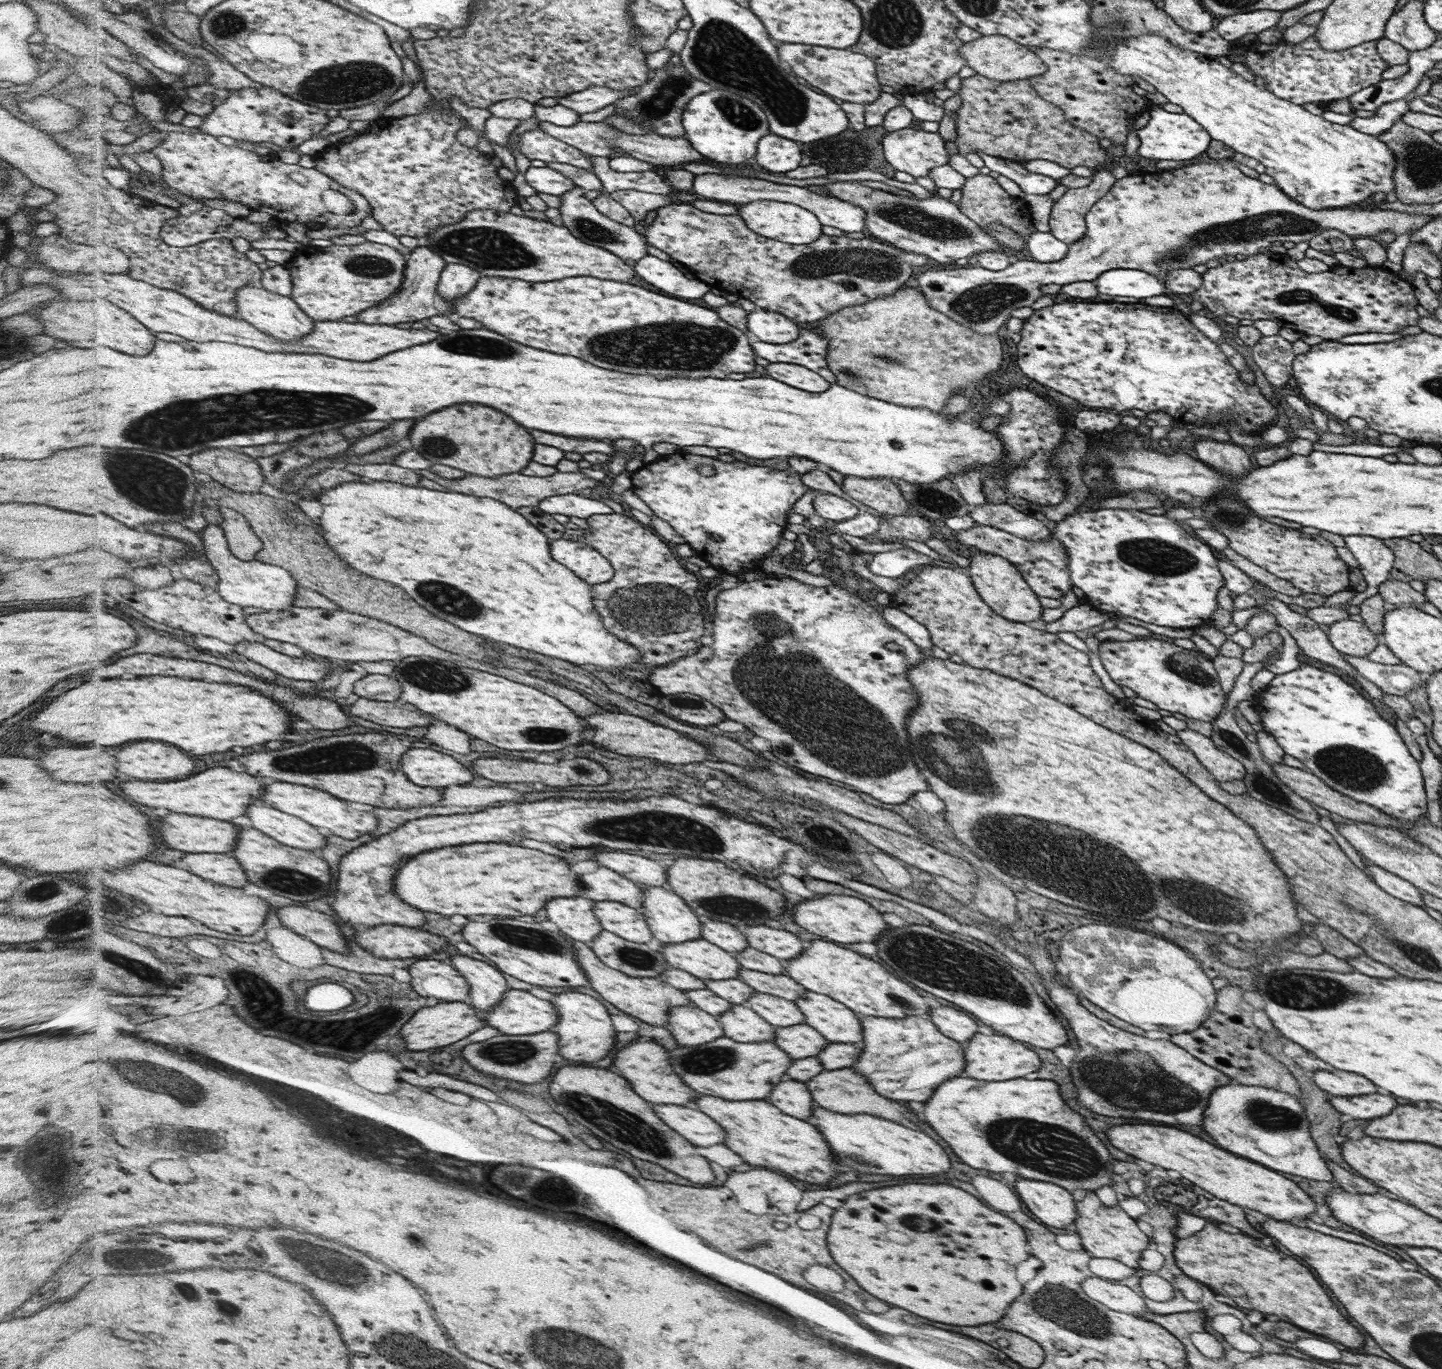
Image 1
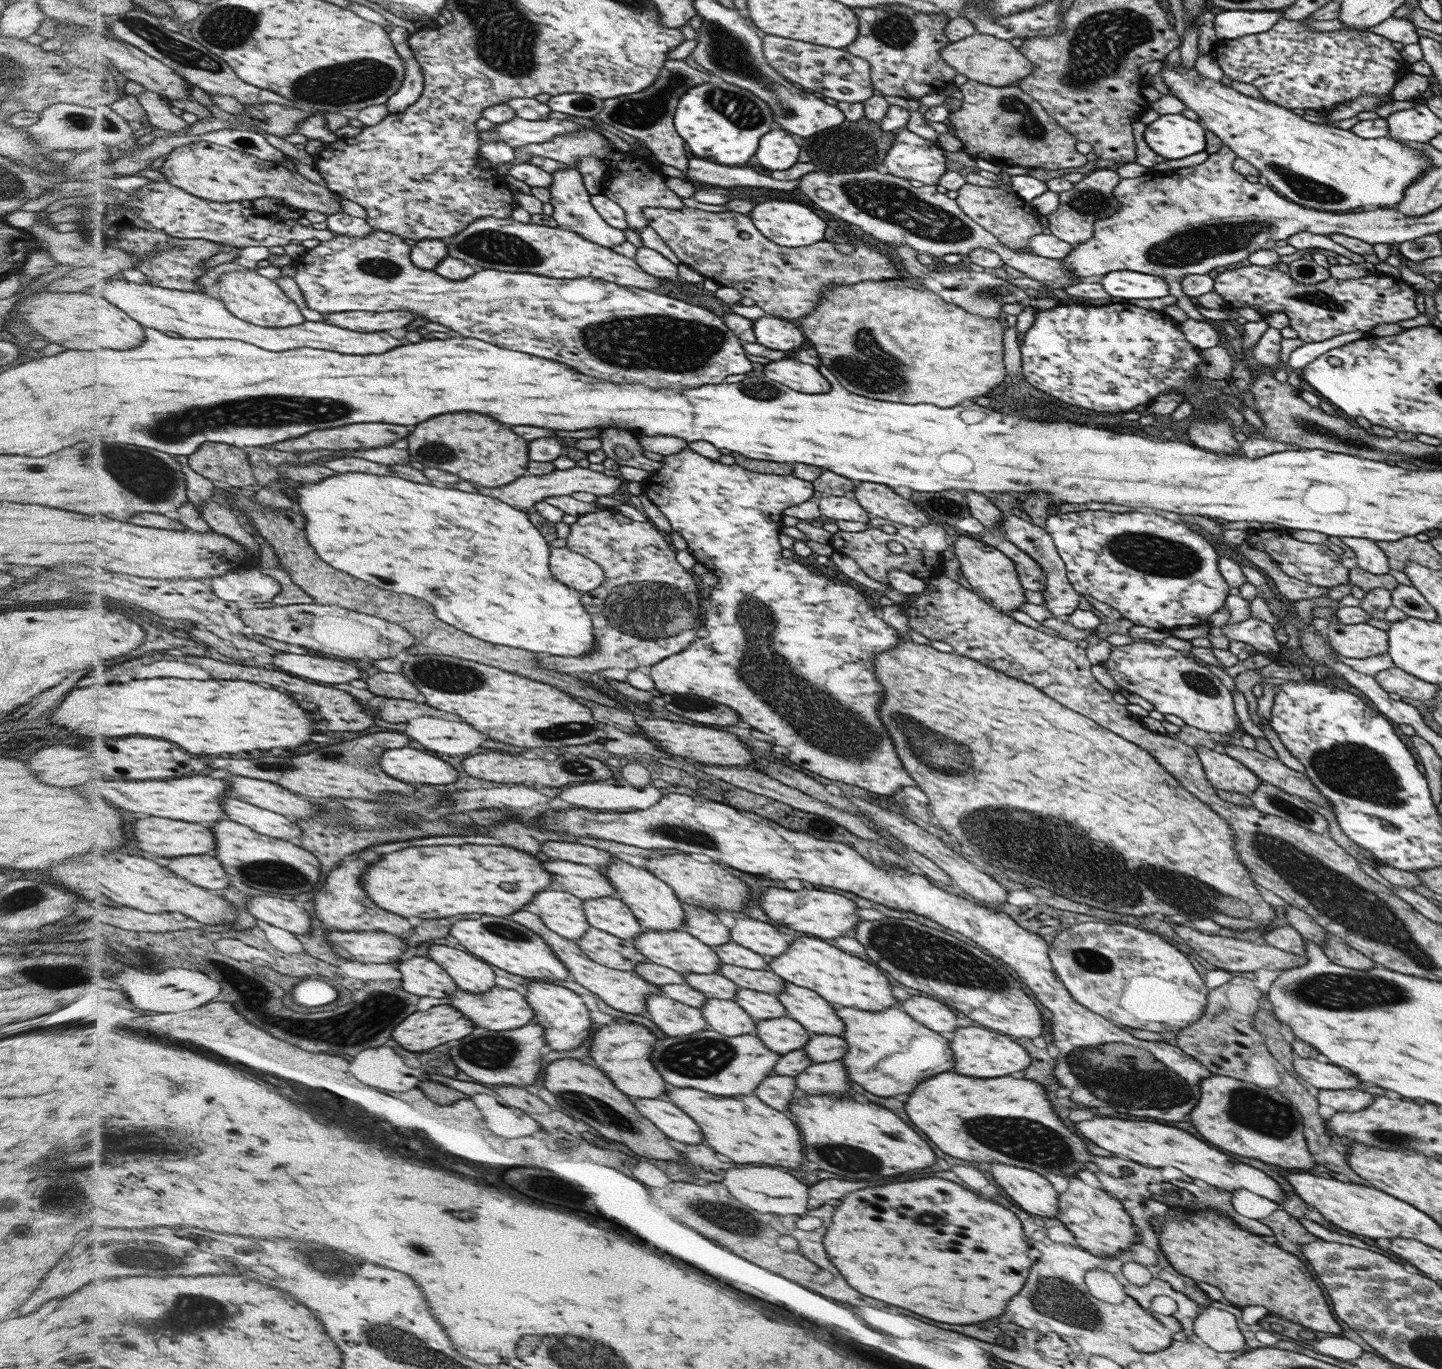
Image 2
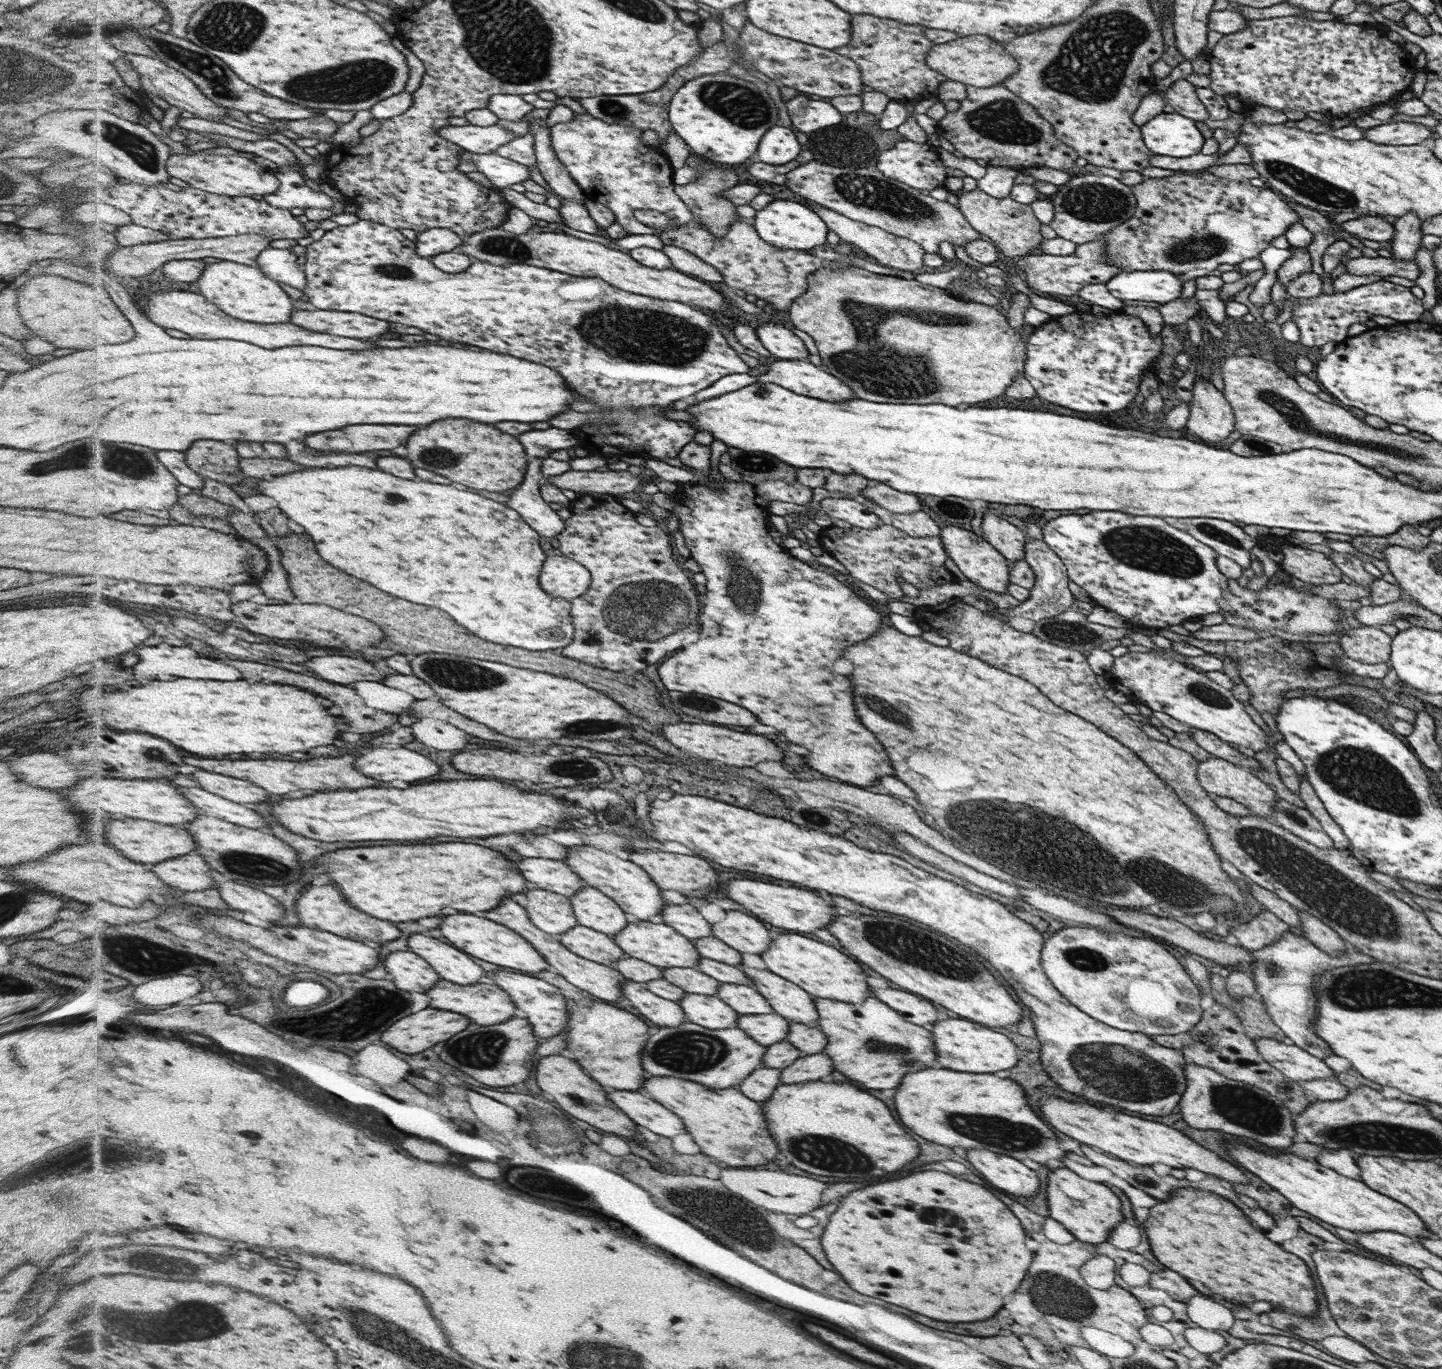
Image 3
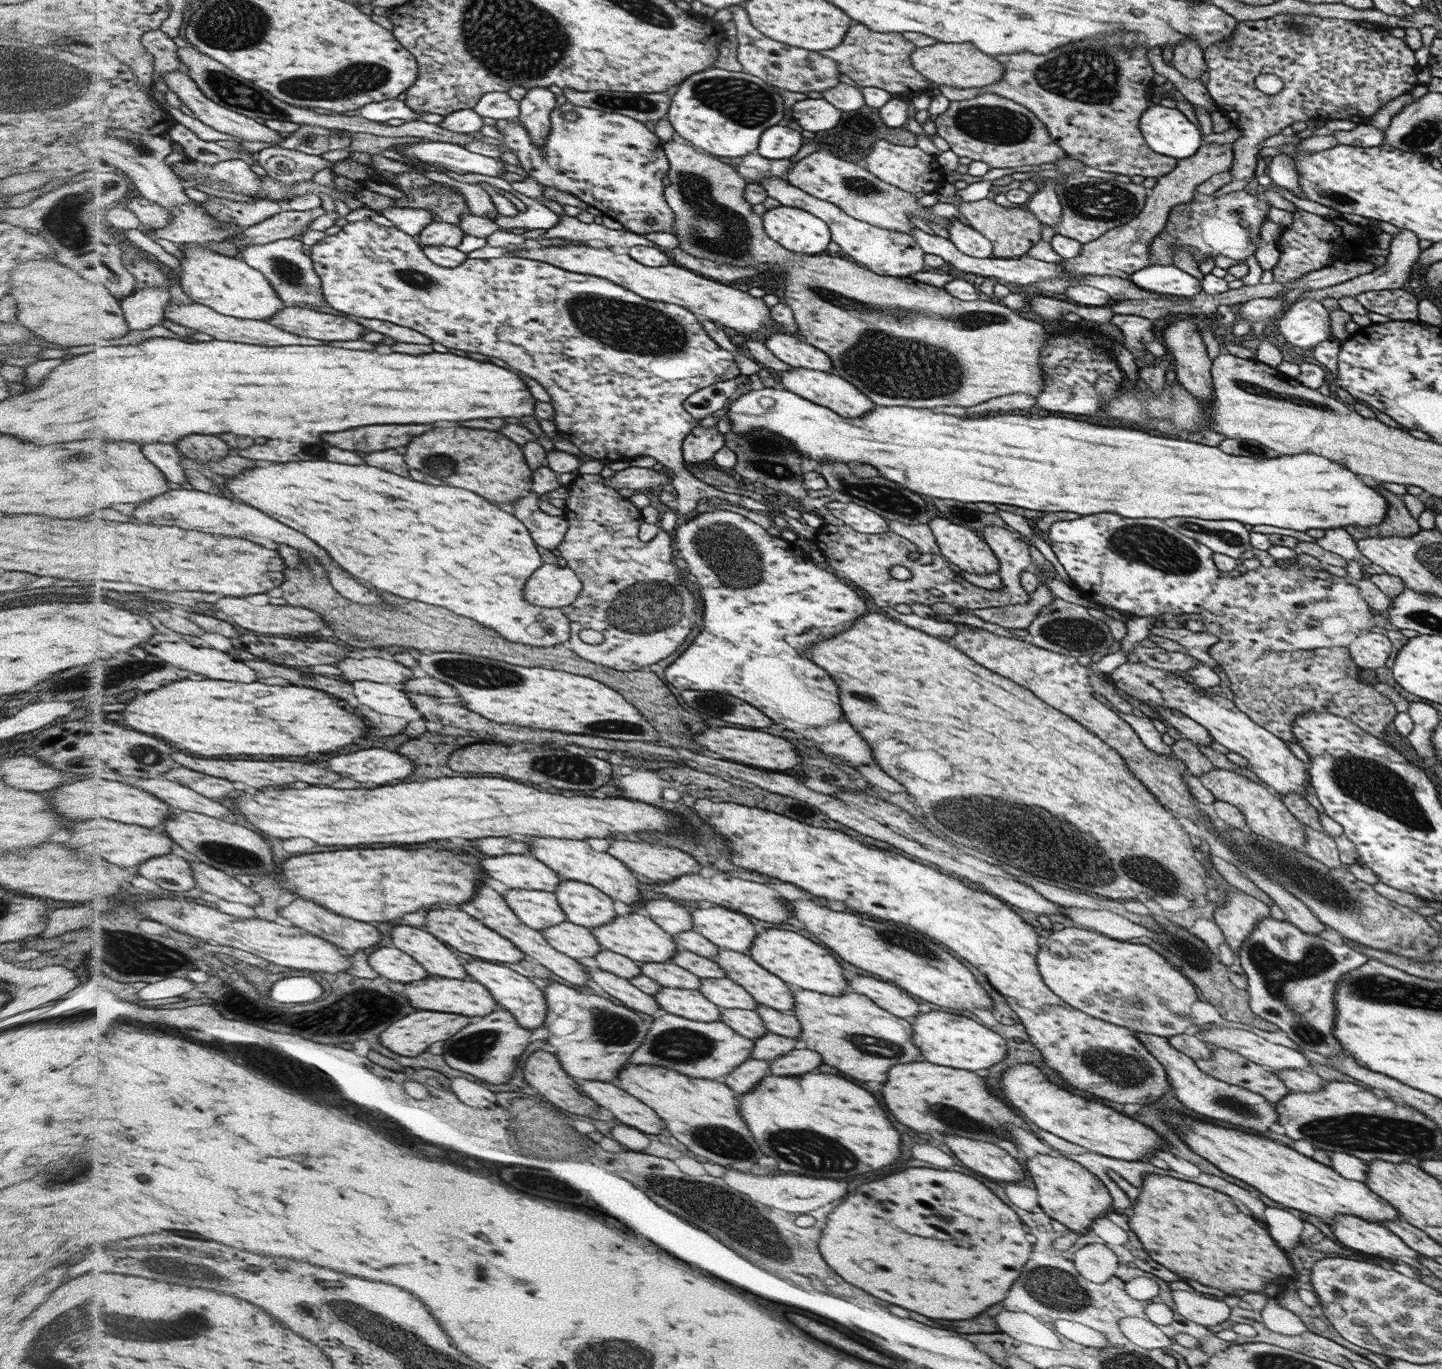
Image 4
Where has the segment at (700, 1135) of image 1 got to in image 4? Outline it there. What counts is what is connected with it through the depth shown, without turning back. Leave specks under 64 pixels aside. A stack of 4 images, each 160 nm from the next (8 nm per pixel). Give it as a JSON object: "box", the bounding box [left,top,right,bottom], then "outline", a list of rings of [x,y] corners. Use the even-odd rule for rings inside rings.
{"box":[580,1082,665,1134],"outline":[[[580,1082],[583,1094],[591,1098],[602,1108],[606,1108],[614,1114],[614,1118],[625,1125],[645,1132],[646,1134],[662,1134],[665,1129],[663,1119],[656,1114],[652,1107],[636,1100],[628,1092],[616,1088],[608,1082]]]}

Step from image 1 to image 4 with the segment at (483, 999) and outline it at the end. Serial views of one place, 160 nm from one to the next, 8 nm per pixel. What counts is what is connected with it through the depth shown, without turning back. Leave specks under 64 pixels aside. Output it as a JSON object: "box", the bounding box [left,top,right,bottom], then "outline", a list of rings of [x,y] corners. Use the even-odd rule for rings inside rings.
{"box":[390,922,468,980],"outline":[[[398,922],[390,930],[390,938],[394,948],[410,955],[430,976],[460,980],[468,978],[462,960],[458,960],[458,956],[431,932]]]}

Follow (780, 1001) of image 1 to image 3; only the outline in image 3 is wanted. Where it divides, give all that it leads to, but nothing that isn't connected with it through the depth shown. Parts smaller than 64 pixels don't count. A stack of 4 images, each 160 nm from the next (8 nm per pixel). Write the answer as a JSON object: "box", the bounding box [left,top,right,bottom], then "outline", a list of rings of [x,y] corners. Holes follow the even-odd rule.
{"box":[715,983,774,1015],"outline":[[[721,983],[715,995],[740,1015],[774,1012],[771,1003],[754,986]]]}

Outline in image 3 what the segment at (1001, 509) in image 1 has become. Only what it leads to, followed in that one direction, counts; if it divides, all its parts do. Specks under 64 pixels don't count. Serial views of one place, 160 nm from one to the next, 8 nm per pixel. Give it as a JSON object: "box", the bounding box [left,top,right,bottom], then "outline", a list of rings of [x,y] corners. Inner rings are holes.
{"box":[1000,537,1076,621],"outline":[[[1027,537],[1023,559],[1035,571],[1035,586],[1030,591],[1030,596],[1025,601],[1021,601],[1020,605],[1000,612],[1005,614],[1008,619],[1012,618],[1012,616],[1022,616],[1022,618],[1037,621],[1046,617],[1056,616],[1058,613],[1075,606],[1074,599],[1076,598],[1068,589],[1069,576],[1067,575],[1066,565],[1042,539],[1037,540]]]}

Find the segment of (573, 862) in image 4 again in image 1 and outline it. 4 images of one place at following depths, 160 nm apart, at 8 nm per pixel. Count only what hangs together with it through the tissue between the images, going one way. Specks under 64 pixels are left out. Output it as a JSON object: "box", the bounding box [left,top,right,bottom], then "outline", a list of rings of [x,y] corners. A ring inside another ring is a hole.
{"box":[640,885,703,945],"outline":[[[642,885],[642,887],[644,888],[644,902],[640,911],[647,916],[648,927],[651,928],[655,939],[664,945],[669,945],[703,938],[703,924],[699,915],[687,906],[682,896],[666,892],[661,886]]]}

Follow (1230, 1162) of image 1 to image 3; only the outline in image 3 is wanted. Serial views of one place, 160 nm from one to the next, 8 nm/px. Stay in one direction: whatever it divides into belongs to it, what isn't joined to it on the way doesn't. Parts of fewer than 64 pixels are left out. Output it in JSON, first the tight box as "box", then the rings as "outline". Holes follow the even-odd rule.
{"box":[1040,1098,1246,1182],"outline":[[[1044,1098],[1044,1106],[1040,1106],[1042,1118],[1066,1136],[1094,1146],[1099,1152],[1108,1152],[1124,1160],[1132,1160],[1138,1164],[1166,1164],[1172,1168],[1198,1168],[1206,1174],[1214,1174],[1220,1178],[1226,1178],[1230,1182],[1246,1182],[1244,1174],[1228,1164],[1226,1160],[1218,1158],[1216,1154],[1204,1150],[1190,1138],[1186,1138],[1182,1132],[1170,1127],[1164,1126],[1156,1121],[1142,1120],[1136,1116],[1128,1114],[1116,1114],[1116,1112],[1106,1112],[1102,1107],[1092,1104],[1080,1104],[1080,1102],[1068,1102],[1062,1098]]]}

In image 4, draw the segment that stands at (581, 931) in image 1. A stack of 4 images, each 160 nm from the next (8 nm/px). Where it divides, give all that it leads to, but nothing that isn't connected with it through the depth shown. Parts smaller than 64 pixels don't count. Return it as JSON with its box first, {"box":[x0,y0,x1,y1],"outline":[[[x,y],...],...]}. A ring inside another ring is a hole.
{"box":[503,889,567,931],"outline":[[[512,889],[503,898],[520,920],[534,930],[541,931],[567,920],[553,892]]]}

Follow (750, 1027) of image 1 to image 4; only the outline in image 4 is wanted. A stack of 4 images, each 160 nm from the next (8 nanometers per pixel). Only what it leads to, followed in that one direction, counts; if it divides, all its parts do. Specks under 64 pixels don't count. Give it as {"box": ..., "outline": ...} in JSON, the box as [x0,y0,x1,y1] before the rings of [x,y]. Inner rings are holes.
{"box":[653,987,722,1022],"outline":[[[662,987],[653,999],[663,1012],[694,1019],[698,1022],[720,1021],[722,1008],[706,998],[698,989]]]}

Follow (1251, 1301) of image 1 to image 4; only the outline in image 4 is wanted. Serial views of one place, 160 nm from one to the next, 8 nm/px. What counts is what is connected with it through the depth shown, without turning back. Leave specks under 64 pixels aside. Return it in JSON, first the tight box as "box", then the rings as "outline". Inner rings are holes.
{"box":[1129,1174,1293,1295],"outline":[[[1146,1174],[1129,1224],[1150,1258],[1178,1276],[1194,1278],[1200,1284],[1224,1288],[1230,1294],[1236,1288],[1244,1288],[1258,1295],[1280,1278],[1286,1278],[1280,1280],[1284,1285],[1288,1278],[1293,1280],[1292,1263],[1282,1250],[1278,1250],[1266,1230],[1240,1212],[1230,1196],[1212,1188],[1172,1176]]]}

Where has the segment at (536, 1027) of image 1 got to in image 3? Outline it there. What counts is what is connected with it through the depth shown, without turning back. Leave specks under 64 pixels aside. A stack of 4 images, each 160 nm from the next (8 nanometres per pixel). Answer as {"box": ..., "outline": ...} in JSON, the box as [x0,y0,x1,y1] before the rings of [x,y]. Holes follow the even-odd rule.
{"box":[426,980,520,1026],"outline":[[[438,980],[433,986],[434,988],[430,988],[426,992],[428,998],[430,998],[430,1008],[468,1014],[468,1018],[472,1018],[472,1022],[476,1022],[476,1024],[492,1026],[520,1015],[515,1003],[512,1002],[510,994],[498,984],[476,983],[460,986],[460,984],[454,984],[454,982]]]}

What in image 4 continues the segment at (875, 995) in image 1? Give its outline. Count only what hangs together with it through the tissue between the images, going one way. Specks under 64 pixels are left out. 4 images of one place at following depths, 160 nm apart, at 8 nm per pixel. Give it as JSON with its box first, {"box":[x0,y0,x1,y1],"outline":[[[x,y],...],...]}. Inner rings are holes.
{"box":[750,927,849,996],"outline":[[[785,927],[758,933],[752,941],[750,954],[756,963],[771,971],[772,974],[779,975],[790,986],[832,996],[848,991],[846,988],[849,986],[846,986],[838,960],[826,948],[814,944],[812,940],[794,931],[788,931]]]}

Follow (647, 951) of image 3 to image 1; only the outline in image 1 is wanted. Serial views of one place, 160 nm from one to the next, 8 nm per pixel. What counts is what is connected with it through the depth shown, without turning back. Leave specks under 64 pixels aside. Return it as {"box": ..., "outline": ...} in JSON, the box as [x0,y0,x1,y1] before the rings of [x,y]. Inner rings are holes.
{"box":[661,938,741,978],"outline":[[[704,938],[678,944],[662,944],[661,953],[670,967],[685,970],[698,978],[739,978],[741,965],[734,954]]]}

